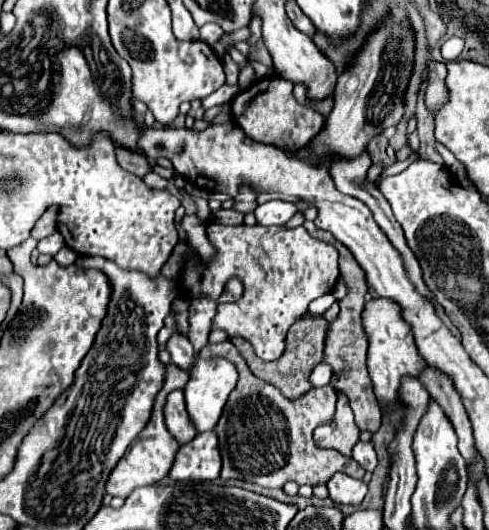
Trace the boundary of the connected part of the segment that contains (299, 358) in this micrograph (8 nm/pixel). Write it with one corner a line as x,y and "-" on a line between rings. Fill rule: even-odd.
305,314
303,318
299,318
291,328
289,328
289,334
287,334
287,346
285,346
285,352
281,356
281,360
273,360
273,362
265,362
261,358
255,356
255,352
251,350
251,344
245,342
243,338
233,338
231,342
235,344
235,348
239,350
239,354
243,356
243,360
247,362
247,366
251,368
251,372
273,384
275,388
281,390
281,394
289,400
297,400
299,396
303,396
311,386
307,382
311,370
315,364
319,364
323,360
323,342
325,342
325,332
327,332
327,320
323,316
309,316

